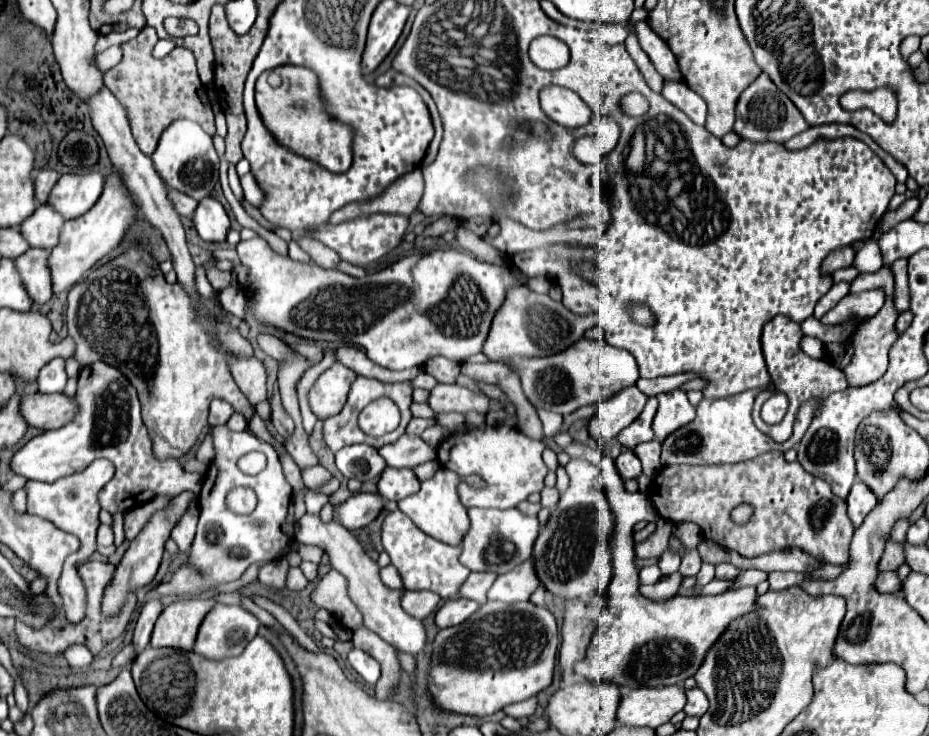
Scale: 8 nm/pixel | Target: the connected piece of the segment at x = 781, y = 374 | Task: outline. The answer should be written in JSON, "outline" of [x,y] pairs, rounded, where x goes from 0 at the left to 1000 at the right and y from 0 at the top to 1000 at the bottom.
{"outline":[[[834,429],[830,438],[823,440],[821,446],[821,457],[819,457],[819,467],[821,467],[821,481],[826,489],[826,500],[828,500],[828,511],[832,516],[832,522],[836,524],[836,533],[843,533],[849,541],[849,554],[847,554],[847,565],[839,573],[839,576],[823,576],[819,571],[819,552],[811,552],[811,571],[815,576],[815,582],[819,587],[823,587],[828,595],[832,595],[834,601],[845,601],[851,587],[854,587],[854,571],[858,563],[858,554],[862,546],[871,543],[871,541],[884,541],[888,543],[890,535],[901,533],[901,530],[910,530],[914,522],[910,516],[907,503],[890,489],[875,489],[871,484],[867,484],[860,473],[860,462],[862,462],[862,443],[854,435],[849,435],[847,429]]]}

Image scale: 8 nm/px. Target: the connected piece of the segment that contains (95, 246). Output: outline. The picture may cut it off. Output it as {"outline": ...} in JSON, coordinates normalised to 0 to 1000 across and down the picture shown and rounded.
{"outline":[[[122,234],[115,242],[111,264],[104,272],[104,277],[94,291],[85,293],[83,299],[74,299],[68,304],[68,310],[64,315],[64,332],[55,337],[55,345],[51,353],[57,397],[64,399],[68,394],[74,394],[85,380],[89,380],[89,375],[98,367],[98,361],[102,361],[104,353],[109,353],[113,345],[117,345],[130,329],[137,310],[143,304],[145,293],[147,293],[147,280],[143,277],[128,236]]]}

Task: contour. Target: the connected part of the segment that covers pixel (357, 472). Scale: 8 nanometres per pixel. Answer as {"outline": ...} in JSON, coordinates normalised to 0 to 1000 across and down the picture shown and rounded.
{"outline":[[[397,603],[371,606],[361,617],[361,625],[363,636],[371,649],[382,649],[386,655],[408,649],[417,633],[417,628],[408,620],[406,609]]]}

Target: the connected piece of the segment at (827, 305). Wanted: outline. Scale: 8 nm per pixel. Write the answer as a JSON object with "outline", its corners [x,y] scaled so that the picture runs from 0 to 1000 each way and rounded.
{"outline":[[[901,383],[882,410],[877,418],[877,432],[884,432],[888,424],[892,424],[905,405],[910,405],[914,399],[914,383]]]}

